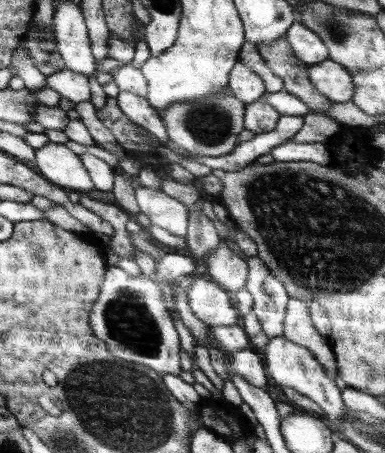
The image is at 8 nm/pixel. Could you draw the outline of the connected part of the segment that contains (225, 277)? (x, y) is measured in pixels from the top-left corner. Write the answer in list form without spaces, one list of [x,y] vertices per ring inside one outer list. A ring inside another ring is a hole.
[[[223,241],[208,255],[205,266],[209,275],[230,292],[236,292],[246,285],[248,265],[245,258]]]

